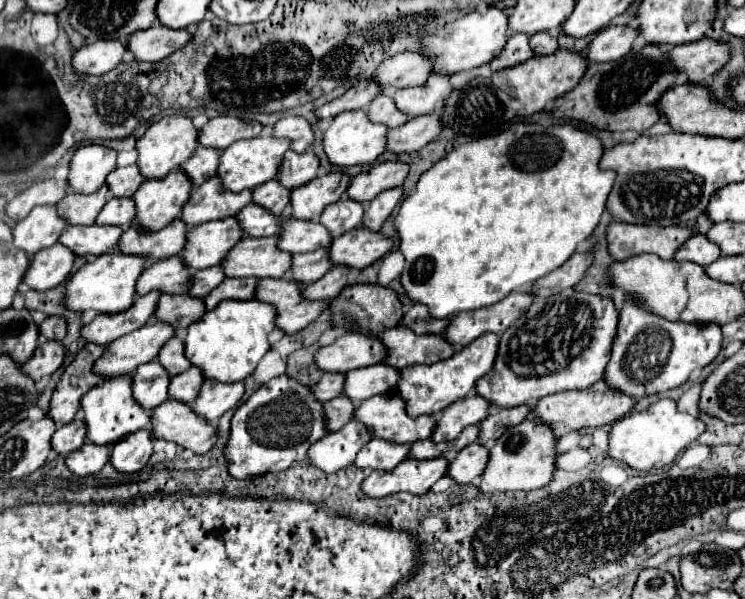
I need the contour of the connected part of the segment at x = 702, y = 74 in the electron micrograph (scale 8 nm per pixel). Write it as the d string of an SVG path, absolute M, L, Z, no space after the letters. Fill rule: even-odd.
M709 37L671 49L671 61L675 69L679 69L679 73L683 73L691 83L707 83L721 67L729 63L729 59L729 43L721 43Z

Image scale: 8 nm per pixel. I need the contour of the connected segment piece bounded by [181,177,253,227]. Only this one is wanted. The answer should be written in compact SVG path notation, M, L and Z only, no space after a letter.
M211 177L211 181L205 181L191 193L191 199L181 211L181 219L189 227L195 227L207 221L233 217L251 201L253 197L249 189L247 193L231 193L229 189L223 189L219 177Z

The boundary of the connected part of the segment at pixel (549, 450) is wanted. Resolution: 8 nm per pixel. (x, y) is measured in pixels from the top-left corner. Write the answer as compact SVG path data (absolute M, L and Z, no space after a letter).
M527 419L503 433L495 441L489 451L489 463L483 473L483 481L479 489L483 493L497 493L497 491L531 491L545 487L555 473L557 463L557 437L549 425L539 419Z

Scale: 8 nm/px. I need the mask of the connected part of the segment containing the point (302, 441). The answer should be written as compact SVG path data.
M287 375L273 377L261 385L231 419L231 439L225 447L229 473L237 479L247 479L287 471L295 461L305 461L309 447L325 435L325 409L313 395L313 387Z

